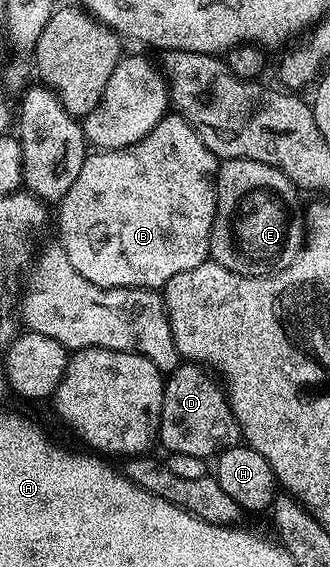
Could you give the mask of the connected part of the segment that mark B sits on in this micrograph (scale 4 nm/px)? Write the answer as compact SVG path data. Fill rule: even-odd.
M169 112L141 141L127 145L121 149L105 149L89 152L82 163L82 171L78 171L78 179L70 186L70 191L58 203L60 209L60 237L58 244L66 251L66 259L70 259L74 271L82 275L82 279L90 279L98 287L107 289L154 289L163 290L164 285L174 279L182 271L190 271L190 267L198 267L203 261L209 260L210 235L212 224L216 218L216 171L218 158L212 154L210 147L202 143L198 131L179 113Z

